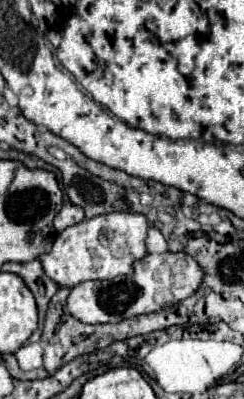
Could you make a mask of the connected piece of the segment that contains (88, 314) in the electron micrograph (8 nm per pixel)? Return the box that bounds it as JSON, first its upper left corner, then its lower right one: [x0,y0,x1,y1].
[67,253,203,323]

